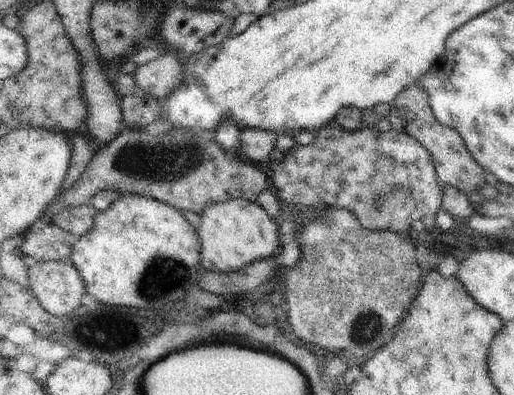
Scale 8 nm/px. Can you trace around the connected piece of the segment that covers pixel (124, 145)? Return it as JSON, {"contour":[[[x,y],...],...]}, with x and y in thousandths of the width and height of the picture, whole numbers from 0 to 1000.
{"contour":[[[294,311],[286,319],[276,322],[243,322],[243,327],[235,327],[226,347],[220,349],[218,362],[204,367],[198,377],[193,377],[177,408],[173,410],[165,435],[158,446],[158,451],[138,473],[128,489],[119,489],[117,504],[123,509],[126,524],[148,524],[154,519],[169,519],[175,511],[175,501],[191,486],[196,484],[228,484],[239,494],[253,491],[268,491],[288,499],[304,501],[305,506],[329,514],[337,527],[342,527],[346,534],[356,537],[356,532],[368,532],[368,537],[381,537],[383,542],[391,542],[391,534],[397,529],[399,519],[416,514],[416,511],[434,511],[449,504],[481,504],[492,511],[500,511],[506,491],[518,478],[533,478],[533,468],[529,466],[525,441],[506,420],[504,413],[494,413],[492,408],[479,408],[471,403],[473,395],[465,390],[465,395],[457,397],[449,387],[444,387],[440,380],[434,380],[422,359],[414,359],[414,354],[403,354],[403,349],[387,349],[387,339],[360,339],[360,327],[329,327],[329,322],[321,322],[319,327],[309,327],[304,311]]]}

